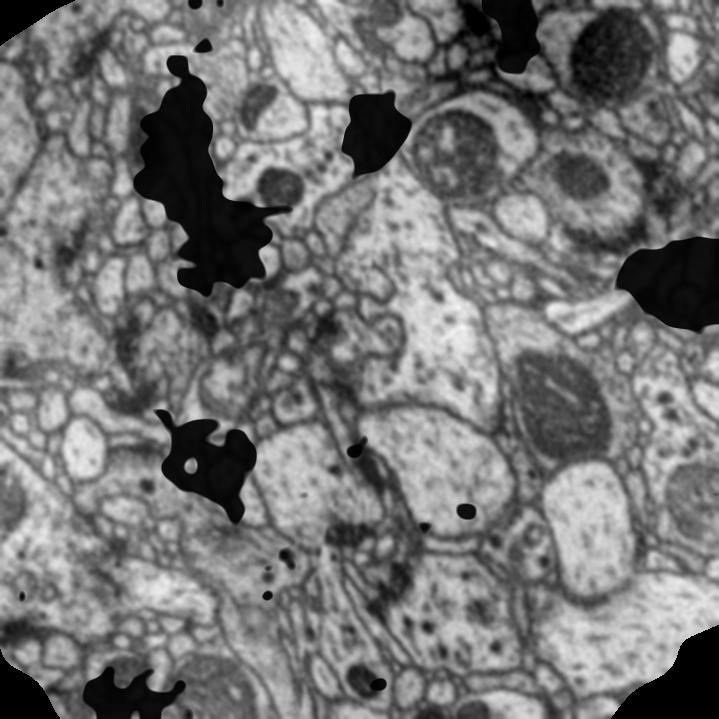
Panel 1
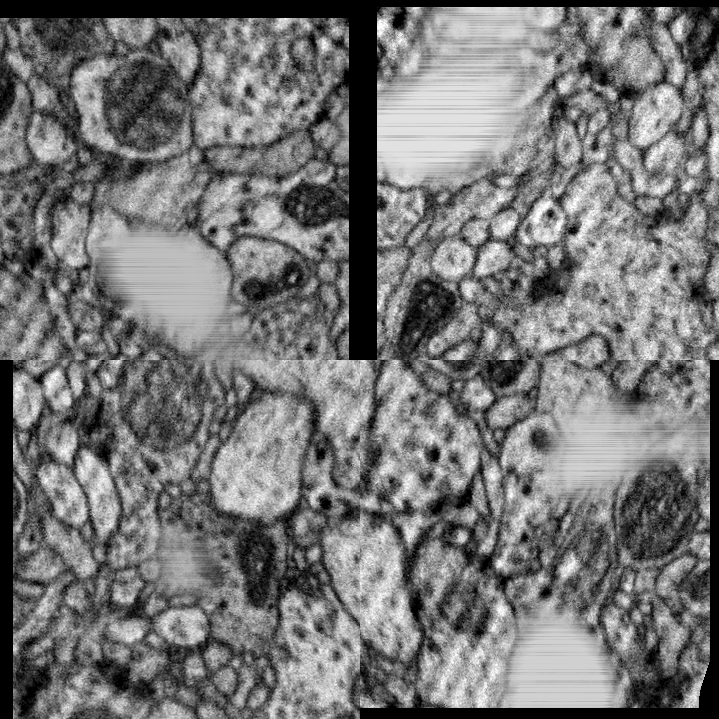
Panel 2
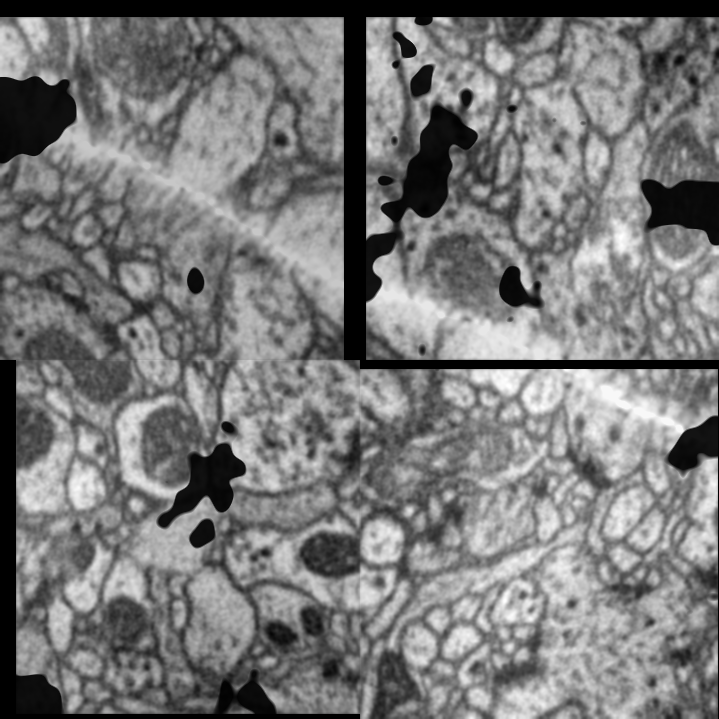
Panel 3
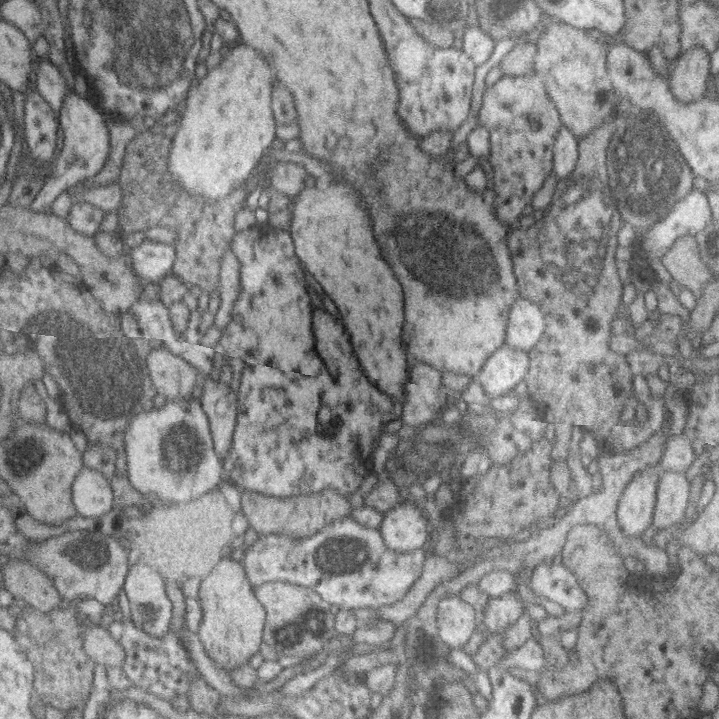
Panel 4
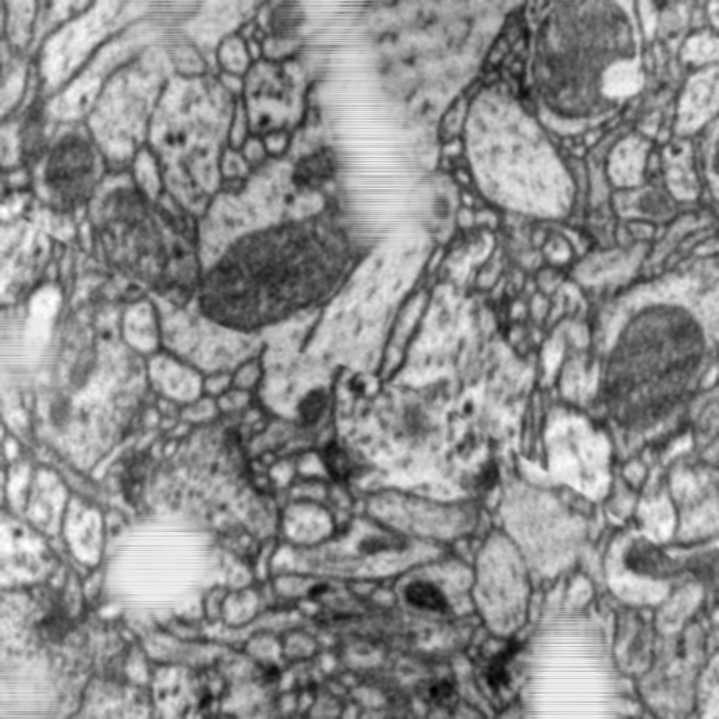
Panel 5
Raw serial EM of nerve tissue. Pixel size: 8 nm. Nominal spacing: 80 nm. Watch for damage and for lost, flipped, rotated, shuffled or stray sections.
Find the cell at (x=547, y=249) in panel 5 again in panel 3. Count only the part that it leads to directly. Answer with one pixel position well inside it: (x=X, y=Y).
(x=141, y=281)

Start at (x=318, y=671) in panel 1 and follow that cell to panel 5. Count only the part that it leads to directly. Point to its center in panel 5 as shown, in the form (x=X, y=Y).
(x=145, y=168)

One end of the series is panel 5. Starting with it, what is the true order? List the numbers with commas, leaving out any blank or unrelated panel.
5, 4, 3, 2, 1

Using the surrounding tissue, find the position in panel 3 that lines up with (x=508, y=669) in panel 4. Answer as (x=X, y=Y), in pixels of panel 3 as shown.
(x=470, y=696)

